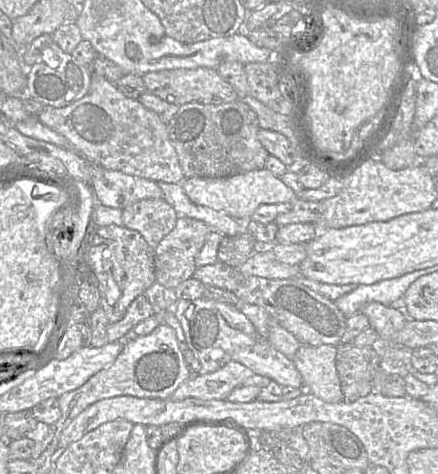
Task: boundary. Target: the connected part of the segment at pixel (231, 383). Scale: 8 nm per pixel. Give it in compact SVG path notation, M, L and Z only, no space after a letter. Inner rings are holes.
M231 360L214 372L192 376L173 392L170 399L181 401L195 397L204 400L227 400L236 386L253 375L251 369Z

